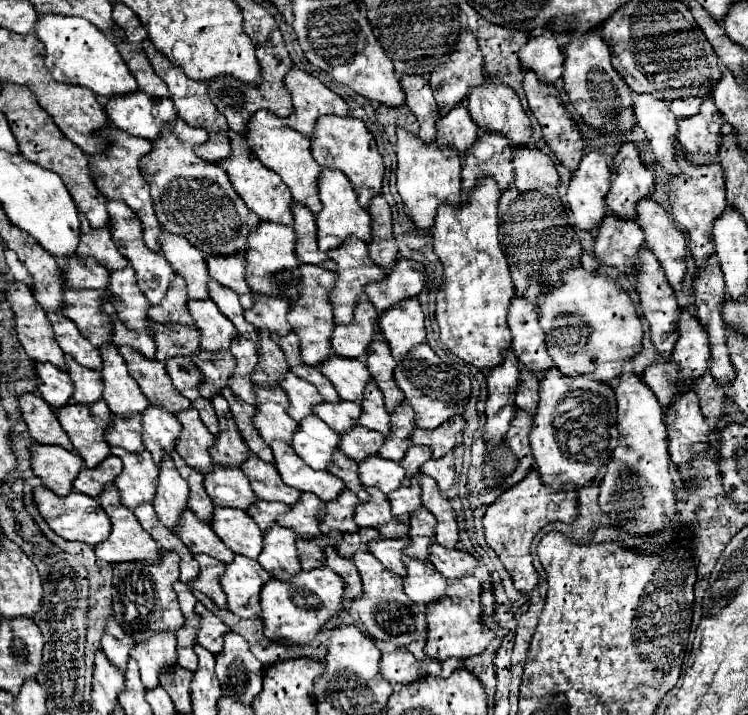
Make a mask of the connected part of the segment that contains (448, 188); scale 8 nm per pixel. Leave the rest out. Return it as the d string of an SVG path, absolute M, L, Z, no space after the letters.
M397 128L397 192L413 218L415 226L429 230L437 214L439 204L459 204L461 202L461 156L455 148L439 148L435 144L425 144L419 136Z

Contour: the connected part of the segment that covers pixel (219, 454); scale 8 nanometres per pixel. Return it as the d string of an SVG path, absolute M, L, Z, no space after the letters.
M215 396L213 406L215 406L215 412L219 418L221 432L217 434L215 446L211 450L211 458L213 458L213 462L221 464L223 468L239 468L249 456L249 448L233 420L233 412L231 412L227 400L223 396Z

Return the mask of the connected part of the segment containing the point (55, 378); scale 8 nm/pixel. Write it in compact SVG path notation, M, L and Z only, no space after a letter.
M37 364L37 388L41 398L55 410L69 404L73 396L71 376L53 364Z

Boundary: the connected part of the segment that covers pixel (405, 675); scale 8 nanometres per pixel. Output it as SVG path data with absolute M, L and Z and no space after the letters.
M401 648L381 658L381 676L391 684L411 684L425 676L441 676L441 664L435 660L417 660L409 650Z

